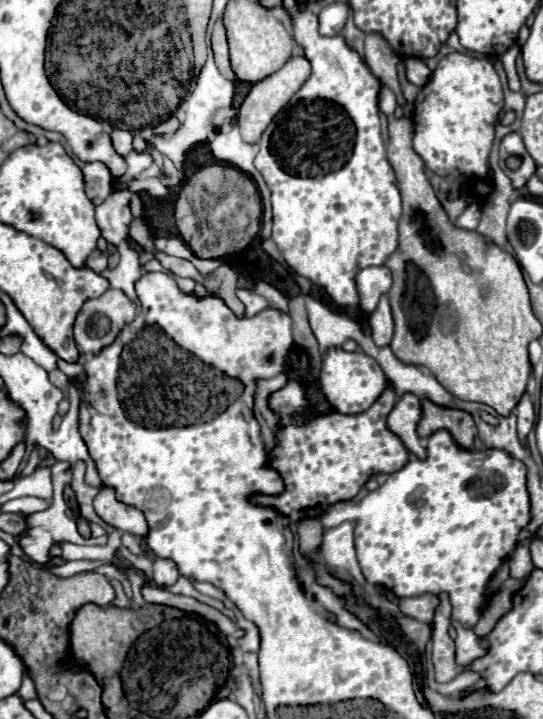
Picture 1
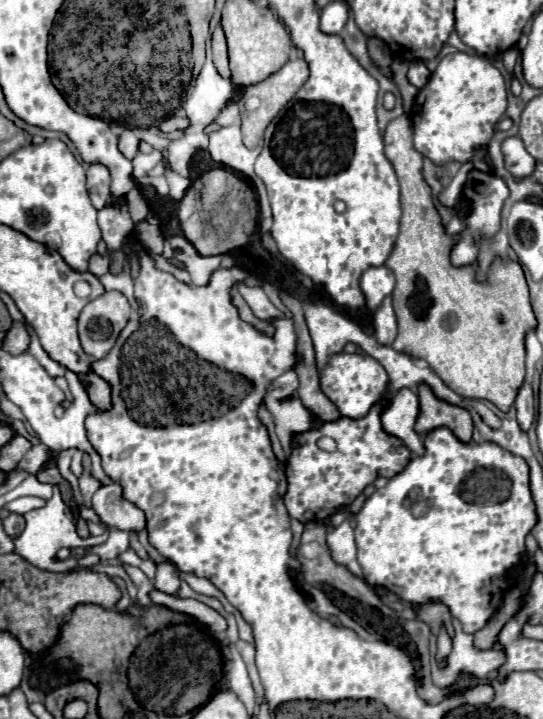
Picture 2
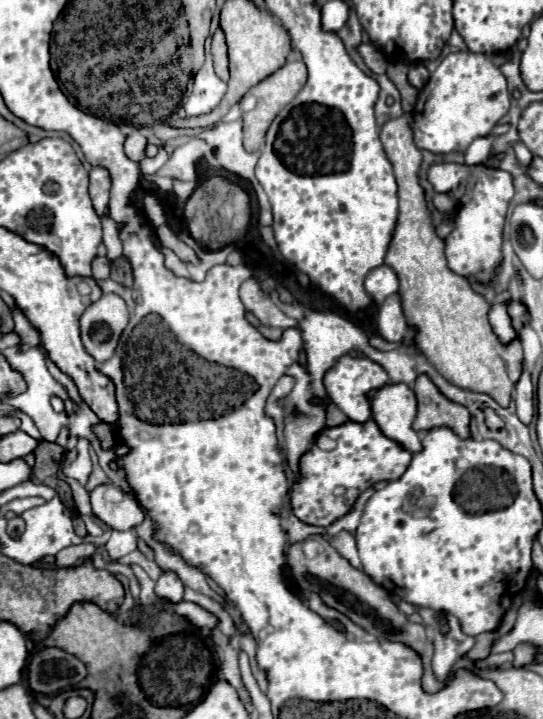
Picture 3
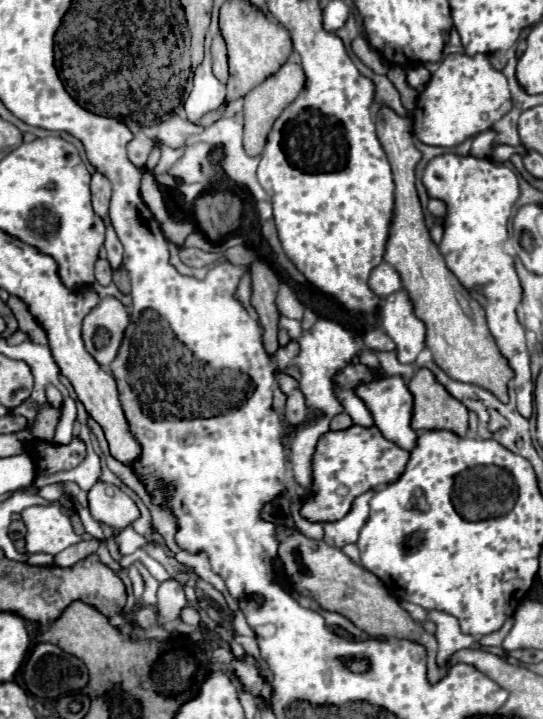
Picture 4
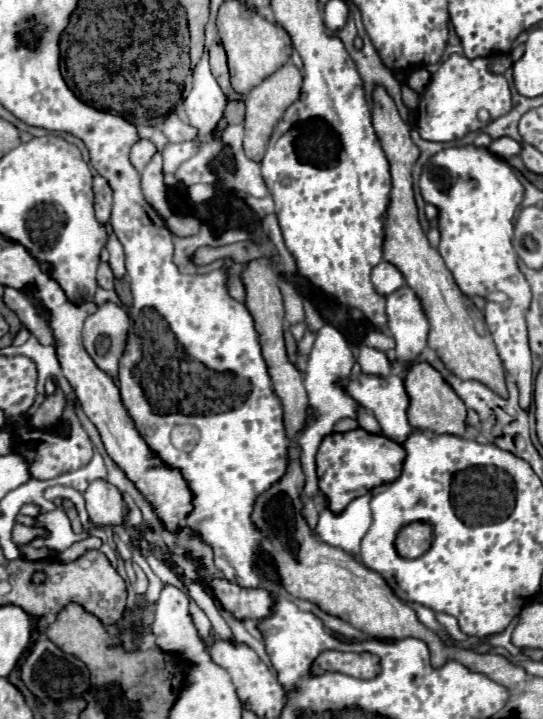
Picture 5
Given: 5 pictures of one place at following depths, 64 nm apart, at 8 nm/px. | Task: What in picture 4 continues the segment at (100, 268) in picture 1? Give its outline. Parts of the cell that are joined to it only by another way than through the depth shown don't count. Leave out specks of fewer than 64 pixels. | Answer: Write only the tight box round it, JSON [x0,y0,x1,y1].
[94,260,112,286]

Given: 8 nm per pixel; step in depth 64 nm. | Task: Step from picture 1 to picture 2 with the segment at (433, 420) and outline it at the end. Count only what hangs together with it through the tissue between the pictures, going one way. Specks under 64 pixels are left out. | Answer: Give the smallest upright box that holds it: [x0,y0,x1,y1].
[416,386,474,442]

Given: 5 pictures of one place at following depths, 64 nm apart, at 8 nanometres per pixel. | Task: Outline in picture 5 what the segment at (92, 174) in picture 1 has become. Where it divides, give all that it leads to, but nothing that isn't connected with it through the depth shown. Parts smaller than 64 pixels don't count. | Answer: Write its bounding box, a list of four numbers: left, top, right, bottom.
[94,176,112,224]

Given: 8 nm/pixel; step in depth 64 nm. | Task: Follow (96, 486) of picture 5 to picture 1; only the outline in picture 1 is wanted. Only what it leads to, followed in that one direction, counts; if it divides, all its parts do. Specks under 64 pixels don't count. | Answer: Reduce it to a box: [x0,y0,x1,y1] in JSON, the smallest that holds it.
[94,488,148,538]

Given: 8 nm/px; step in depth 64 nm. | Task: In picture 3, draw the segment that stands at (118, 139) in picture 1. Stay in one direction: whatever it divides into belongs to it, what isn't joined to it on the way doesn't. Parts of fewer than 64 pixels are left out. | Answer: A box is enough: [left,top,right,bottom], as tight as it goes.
[124,132,146,162]

